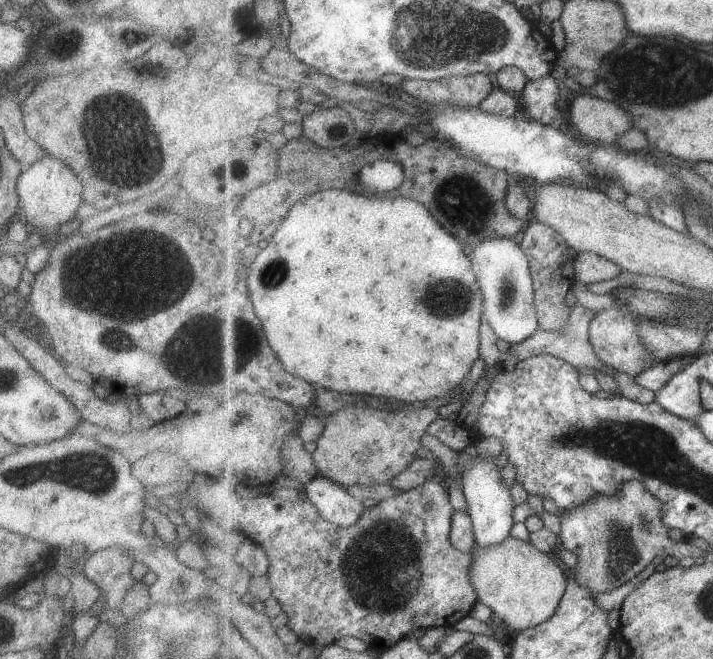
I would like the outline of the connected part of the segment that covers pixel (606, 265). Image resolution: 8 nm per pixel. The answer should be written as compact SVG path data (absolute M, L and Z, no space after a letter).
M594 251L581 252L575 269L577 270L576 282L586 286L603 280L612 280L620 276L624 270L617 262Z

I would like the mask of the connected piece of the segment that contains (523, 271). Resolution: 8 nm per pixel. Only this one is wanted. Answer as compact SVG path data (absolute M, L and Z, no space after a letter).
M488 239L474 245L470 256L485 294L486 319L496 332L499 343L509 347L535 335L541 329L537 292L530 272L530 260L521 244L513 239Z

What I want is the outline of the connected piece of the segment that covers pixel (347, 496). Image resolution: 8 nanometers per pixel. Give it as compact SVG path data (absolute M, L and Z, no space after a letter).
M320 474L306 484L307 496L323 515L343 527L354 526L367 511L364 502L348 492L345 485Z

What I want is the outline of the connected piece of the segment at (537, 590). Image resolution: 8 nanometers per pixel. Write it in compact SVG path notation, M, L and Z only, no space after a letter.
M509 536L504 542L481 549L474 548L471 566L471 579L479 591L481 601L510 625L519 634L522 631L540 626L554 617L569 587L569 578L564 567L559 565L552 552L542 552L530 541Z

